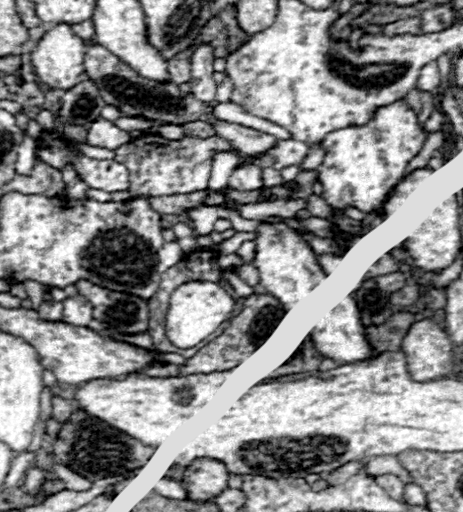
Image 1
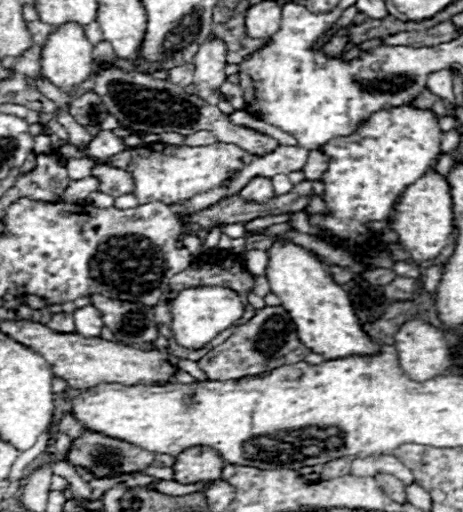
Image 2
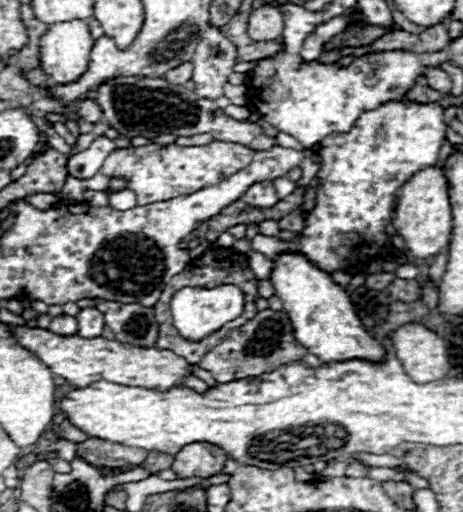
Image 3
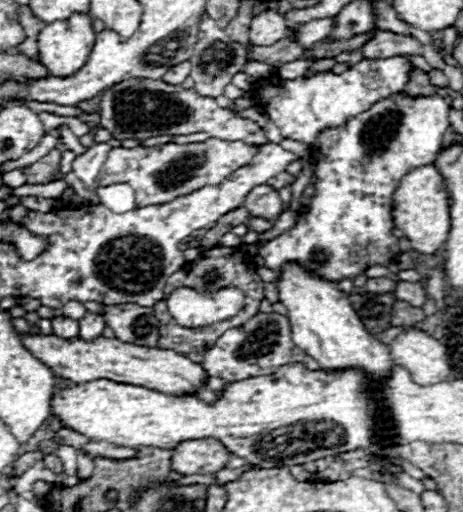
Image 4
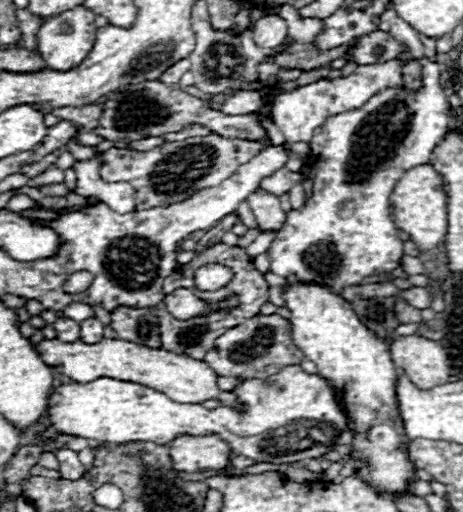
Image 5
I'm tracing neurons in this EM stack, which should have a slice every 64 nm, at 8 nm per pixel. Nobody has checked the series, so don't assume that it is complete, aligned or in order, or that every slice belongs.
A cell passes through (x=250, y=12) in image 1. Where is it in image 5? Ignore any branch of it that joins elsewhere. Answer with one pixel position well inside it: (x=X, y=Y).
(x=270, y=32)

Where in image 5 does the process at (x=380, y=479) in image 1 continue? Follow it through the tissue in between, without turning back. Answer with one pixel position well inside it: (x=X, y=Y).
(x=415, y=511)

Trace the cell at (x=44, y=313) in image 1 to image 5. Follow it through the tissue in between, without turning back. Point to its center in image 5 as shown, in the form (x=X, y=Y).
(x=67, y=330)

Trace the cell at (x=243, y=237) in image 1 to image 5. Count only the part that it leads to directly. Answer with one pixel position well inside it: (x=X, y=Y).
(x=345, y=232)

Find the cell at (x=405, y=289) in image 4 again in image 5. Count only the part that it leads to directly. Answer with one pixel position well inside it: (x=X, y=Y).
(x=418, y=297)

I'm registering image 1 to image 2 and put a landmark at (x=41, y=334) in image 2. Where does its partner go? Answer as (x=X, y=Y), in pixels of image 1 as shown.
(x=31, y=325)

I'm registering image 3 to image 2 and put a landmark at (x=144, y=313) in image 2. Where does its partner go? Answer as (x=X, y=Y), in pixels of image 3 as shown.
(x=144, y=313)

